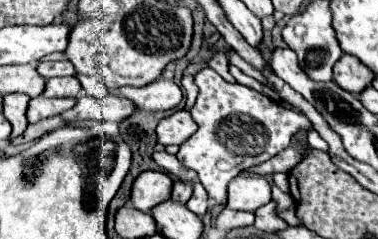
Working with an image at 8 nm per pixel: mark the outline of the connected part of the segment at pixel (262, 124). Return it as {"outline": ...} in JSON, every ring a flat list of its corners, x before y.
{"outline":[[209,67,195,73,193,79,199,87,199,95,189,113,199,127,185,143,181,143,177,159,185,167,197,171,209,197,225,205,227,183,233,177,237,177,243,169,265,163,279,151,287,149,291,145,291,137,299,129,309,129,311,123,289,105,275,103,241,83,227,83]]}

